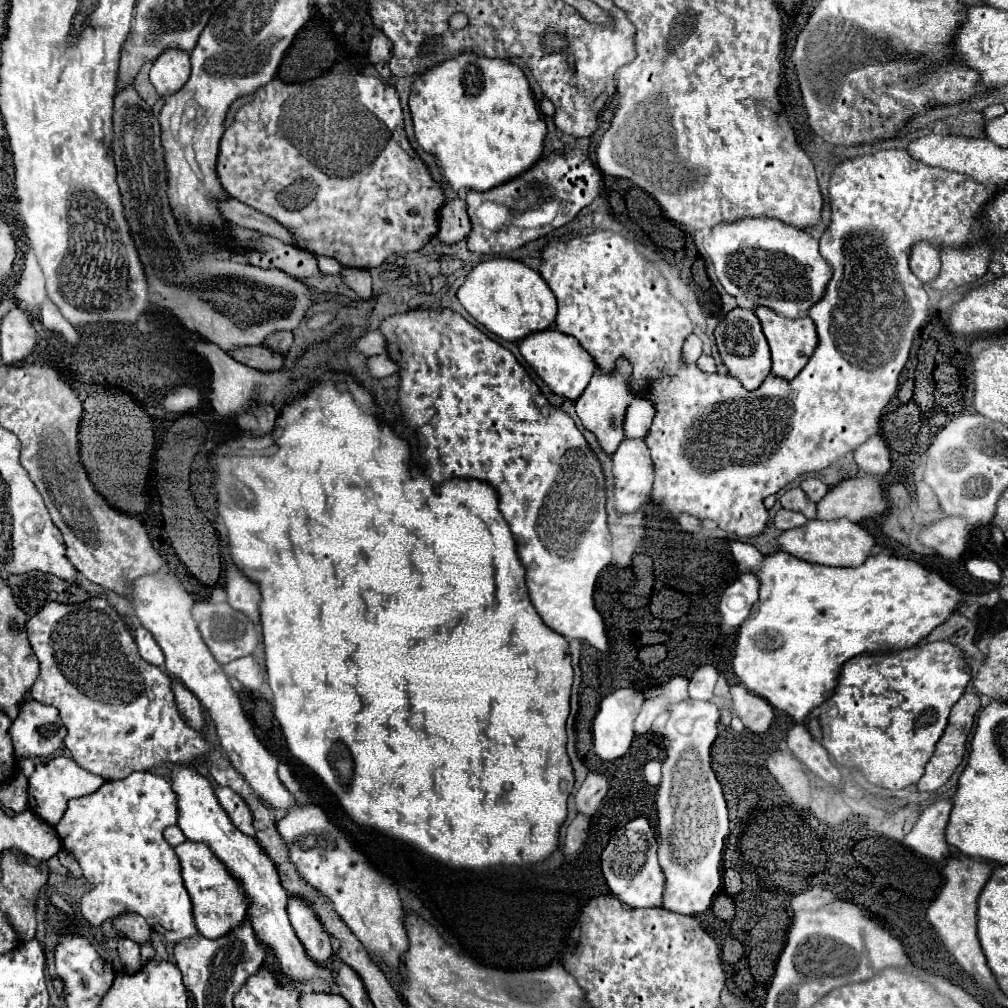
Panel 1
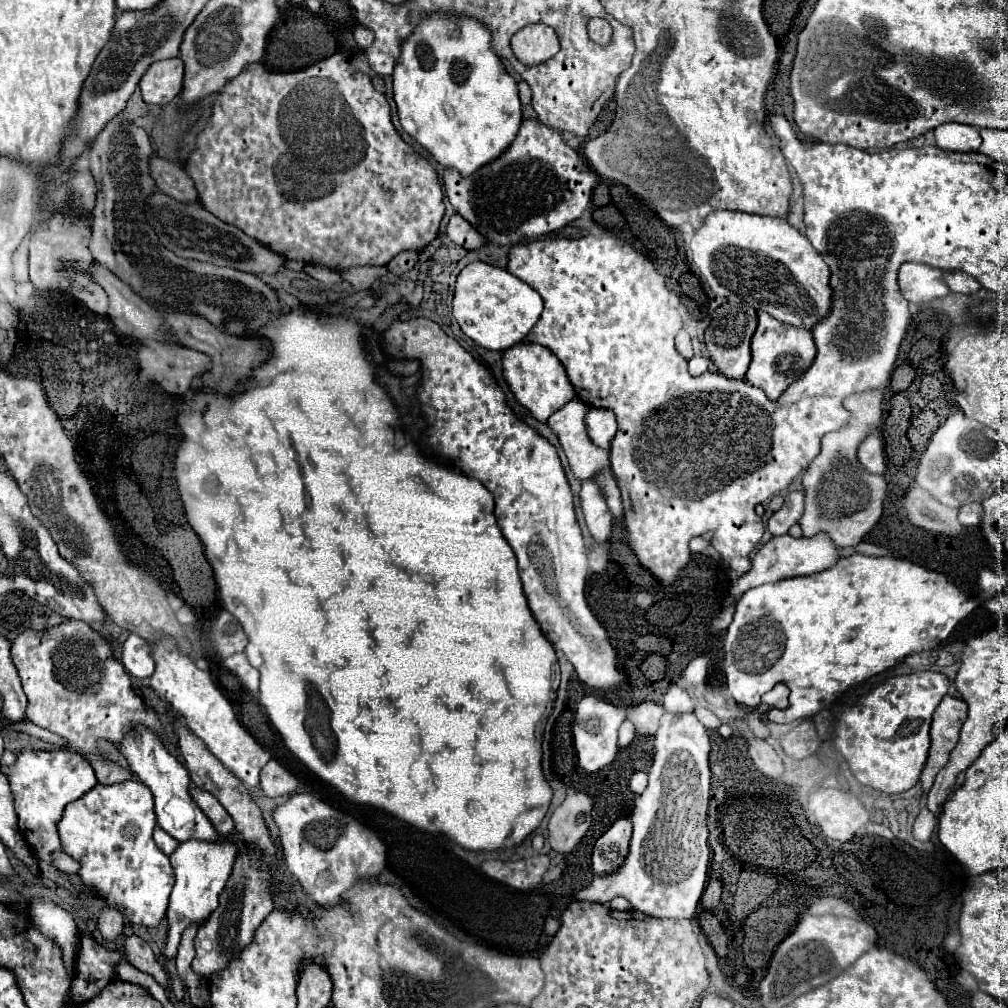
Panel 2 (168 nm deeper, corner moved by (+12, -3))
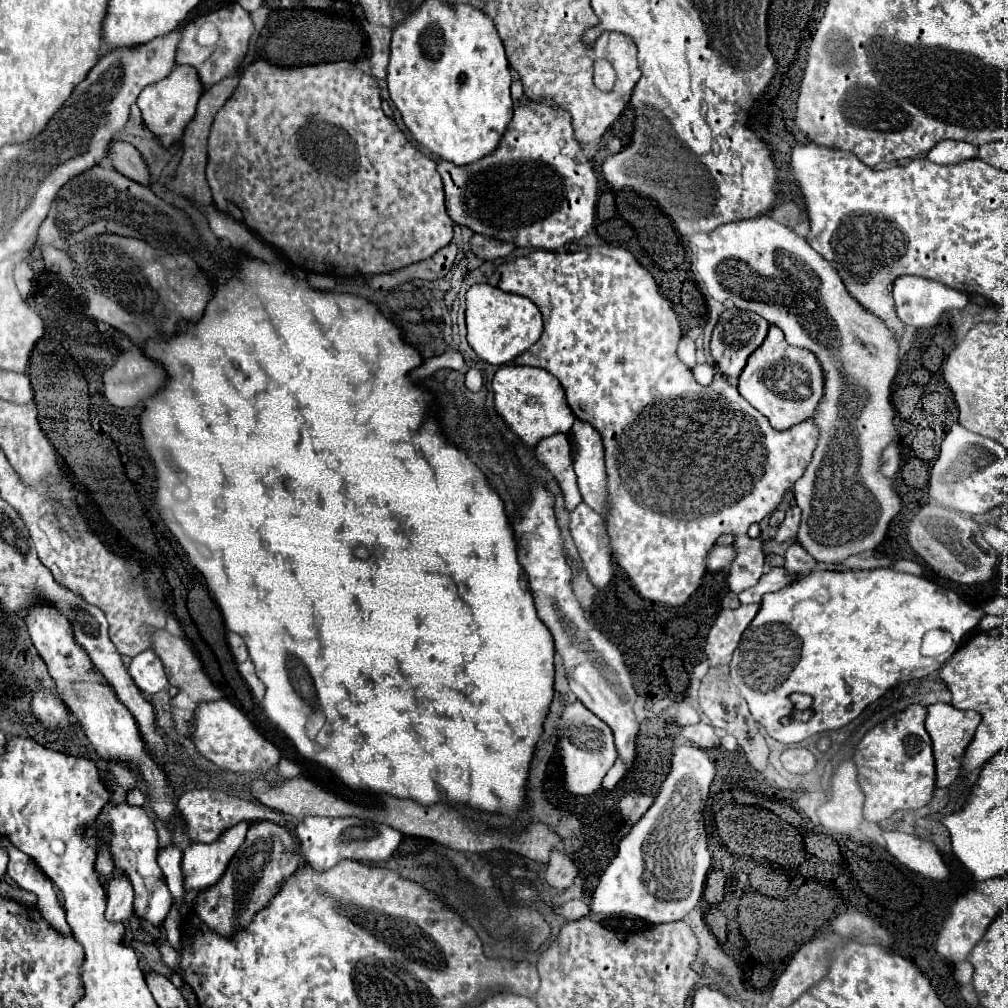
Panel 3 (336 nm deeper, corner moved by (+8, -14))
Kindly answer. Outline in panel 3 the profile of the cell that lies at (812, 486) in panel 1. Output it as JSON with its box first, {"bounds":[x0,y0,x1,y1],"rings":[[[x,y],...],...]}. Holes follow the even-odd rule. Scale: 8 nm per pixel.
{"bounds":[766,506,800,548],"rings":[[[792,506],[792,508],[786,512],[786,518],[784,518],[784,522],[782,522],[780,528],[778,528],[778,534],[776,534],[772,540],[766,542],[768,548],[772,548],[772,546],[776,546],[776,544],[782,544],[782,542],[786,542],[786,540],[796,538],[798,526],[800,526],[800,508],[798,508],[798,506]]]}

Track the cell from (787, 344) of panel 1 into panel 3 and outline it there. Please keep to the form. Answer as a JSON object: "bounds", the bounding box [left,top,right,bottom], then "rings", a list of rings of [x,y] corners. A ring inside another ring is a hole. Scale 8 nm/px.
{"bounds":[738,326,824,430],"rings":[[[770,326],[760,350],[748,358],[748,364],[740,374],[738,390],[770,420],[772,428],[786,430],[816,412],[816,406],[824,396],[824,370],[810,350],[790,346],[784,334],[776,326]]]}

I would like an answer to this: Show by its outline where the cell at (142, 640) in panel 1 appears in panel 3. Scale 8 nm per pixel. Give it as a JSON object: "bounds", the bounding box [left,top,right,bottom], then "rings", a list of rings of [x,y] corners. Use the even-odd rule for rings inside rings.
{"bounds":[128,650,168,694],"rings":[[[146,650],[146,652],[140,652],[138,656],[134,656],[128,672],[130,672],[134,684],[144,694],[156,694],[156,692],[164,690],[168,684],[168,678],[164,674],[164,666],[152,650]]]}

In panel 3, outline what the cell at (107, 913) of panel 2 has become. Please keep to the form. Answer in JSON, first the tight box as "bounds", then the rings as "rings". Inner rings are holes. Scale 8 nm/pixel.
{"bounds":[106,876,134,922],"rings":[[[124,876],[112,878],[108,884],[108,906],[106,906],[108,922],[126,922],[134,912],[132,900],[134,900],[132,884]]]}

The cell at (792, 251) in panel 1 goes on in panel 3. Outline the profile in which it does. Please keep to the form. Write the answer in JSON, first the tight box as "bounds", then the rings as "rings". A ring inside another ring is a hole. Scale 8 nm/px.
{"bounds":[696,216,900,564],"rings":[[[760,216],[722,224],[710,232],[710,240],[712,246],[702,248],[696,254],[696,270],[702,276],[708,294],[722,304],[760,314],[784,332],[786,342],[812,350],[824,366],[826,386],[816,410],[820,440],[804,476],[794,484],[796,506],[802,510],[796,540],[808,554],[824,564],[840,564],[854,554],[874,550],[884,540],[892,518],[900,512],[900,498],[892,480],[878,472],[882,450],[898,436],[892,424],[894,408],[890,404],[890,384],[896,376],[900,358],[890,330],[848,294],[830,262],[826,262],[802,236],[774,218]]]}

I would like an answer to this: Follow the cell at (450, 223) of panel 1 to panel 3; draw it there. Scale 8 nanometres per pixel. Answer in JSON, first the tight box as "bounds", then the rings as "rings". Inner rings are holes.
{"bounds":[470,234,514,260],"rings":[[[472,234],[470,250],[474,252],[474,256],[478,256],[482,260],[498,260],[498,258],[506,258],[514,250],[514,246],[508,242],[492,240],[482,234]]]}

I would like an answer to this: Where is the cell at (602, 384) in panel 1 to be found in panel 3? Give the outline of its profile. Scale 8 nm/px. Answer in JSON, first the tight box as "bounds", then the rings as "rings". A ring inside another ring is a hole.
{"bounds":[536,434,582,510],"rings":[[[554,434],[538,442],[536,458],[546,464],[546,468],[556,476],[560,488],[564,492],[566,508],[574,510],[582,498],[576,482],[576,474],[572,470],[572,448],[568,442],[568,434]]]}

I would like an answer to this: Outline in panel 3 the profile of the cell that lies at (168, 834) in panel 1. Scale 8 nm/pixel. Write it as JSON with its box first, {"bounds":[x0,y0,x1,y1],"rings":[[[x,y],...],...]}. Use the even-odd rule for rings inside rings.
{"bounds":[158,844,184,902],"rings":[[[172,844],[172,846],[164,846],[158,852],[158,866],[162,868],[166,886],[170,888],[174,900],[182,902],[184,900],[184,886],[182,886],[182,872],[180,872],[180,860],[182,860],[182,850]]]}

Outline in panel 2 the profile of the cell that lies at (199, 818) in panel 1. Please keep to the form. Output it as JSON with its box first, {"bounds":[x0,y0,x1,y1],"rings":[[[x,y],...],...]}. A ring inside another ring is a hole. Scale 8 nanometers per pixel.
{"bounds":[118,727,218,843],"rings":[[[148,727],[130,729],[124,735],[124,739],[118,745],[118,749],[126,757],[126,761],[130,765],[130,771],[136,773],[136,777],[152,791],[156,819],[158,819],[158,825],[166,833],[170,833],[180,843],[188,841],[188,839],[214,841],[218,837],[214,827],[208,823],[206,815],[200,811],[200,807],[196,807],[194,799],[188,793],[188,785],[190,785],[188,771],[182,767],[182,763],[176,757],[172,757],[166,751],[166,747],[158,739],[158,735],[152,733],[152,729],[148,729]]]}

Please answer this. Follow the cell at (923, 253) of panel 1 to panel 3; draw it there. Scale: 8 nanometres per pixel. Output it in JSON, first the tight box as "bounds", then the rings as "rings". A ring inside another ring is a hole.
{"bounds":[894,276,968,328],"rings":[[[900,276],[894,282],[894,302],[896,302],[898,318],[904,324],[916,326],[916,328],[932,328],[940,322],[940,316],[944,312],[962,310],[968,304],[968,294],[922,276]]]}

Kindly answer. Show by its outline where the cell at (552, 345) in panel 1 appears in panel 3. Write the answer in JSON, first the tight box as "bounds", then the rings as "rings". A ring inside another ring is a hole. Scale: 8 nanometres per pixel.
{"bounds":[492,364,576,446],"rings":[[[516,364],[502,366],[496,372],[492,386],[496,410],[502,414],[512,432],[516,432],[526,446],[536,446],[542,438],[548,438],[558,432],[568,432],[572,428],[572,422],[576,420],[572,410],[568,410],[568,402],[564,398],[564,390],[558,378],[544,368]]]}

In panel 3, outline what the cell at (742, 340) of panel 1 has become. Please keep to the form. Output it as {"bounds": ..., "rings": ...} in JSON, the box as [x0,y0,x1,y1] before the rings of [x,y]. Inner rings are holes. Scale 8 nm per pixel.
{"bounds":[710,308,768,380],"rings":[[[738,308],[726,310],[720,316],[718,324],[714,326],[712,342],[710,342],[710,354],[716,362],[716,366],[722,370],[722,374],[732,380],[738,380],[738,376],[742,374],[742,370],[746,366],[748,356],[762,344],[762,340],[766,338],[766,332],[768,332],[768,322],[762,316],[758,316],[754,312],[738,310]]]}

